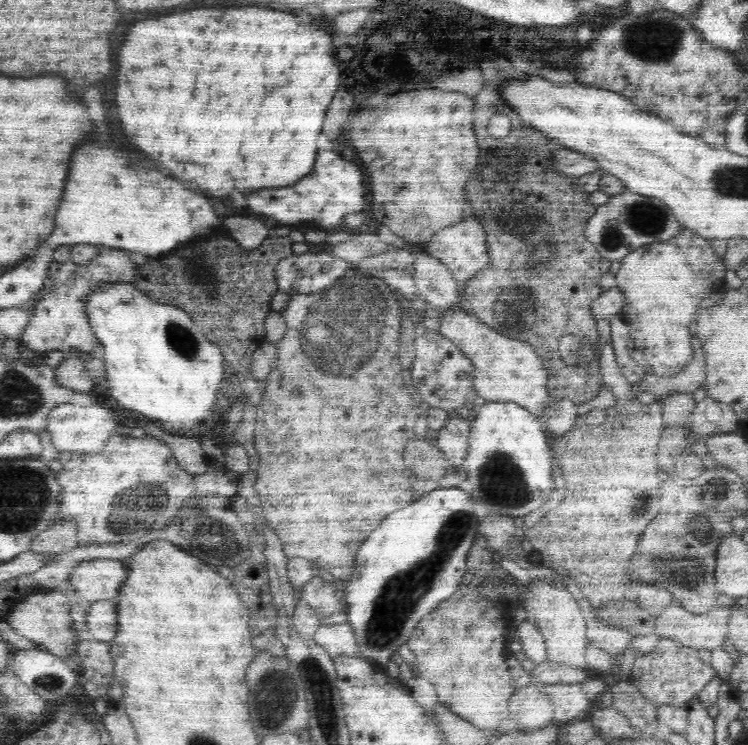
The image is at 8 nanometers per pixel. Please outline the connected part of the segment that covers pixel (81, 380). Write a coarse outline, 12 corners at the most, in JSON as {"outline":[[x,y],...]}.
{"outline":[[78,353],[55,368],[59,386],[90,393],[94,386]]}

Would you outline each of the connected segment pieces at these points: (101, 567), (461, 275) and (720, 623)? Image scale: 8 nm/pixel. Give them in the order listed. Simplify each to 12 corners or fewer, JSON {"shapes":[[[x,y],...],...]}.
{"shapes":[[[84,560],[68,580],[83,604],[115,601],[126,564]],[[474,216],[442,228],[425,252],[458,282],[488,262],[484,226]],[[673,603],[653,633],[712,650],[725,645],[731,605],[692,614]]]}

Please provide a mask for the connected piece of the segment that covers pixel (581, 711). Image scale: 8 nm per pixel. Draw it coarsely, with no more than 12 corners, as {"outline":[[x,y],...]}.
{"outline":[[580,683],[546,686],[554,720],[587,718],[595,705]]}

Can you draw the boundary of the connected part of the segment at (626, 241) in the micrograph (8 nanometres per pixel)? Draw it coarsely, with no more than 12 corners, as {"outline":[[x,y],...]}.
{"outline":[[626,190],[597,206],[585,233],[602,258],[670,240],[663,200]]}

